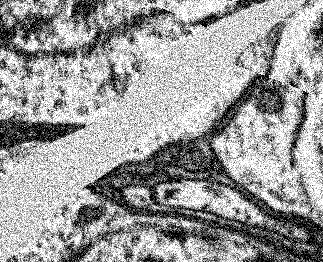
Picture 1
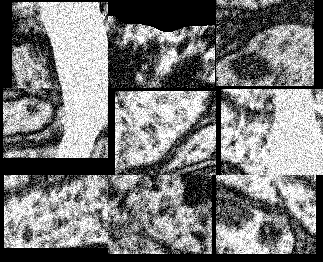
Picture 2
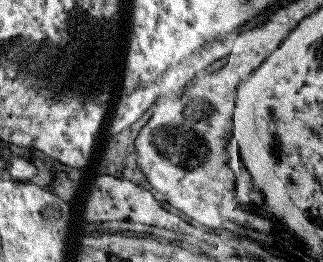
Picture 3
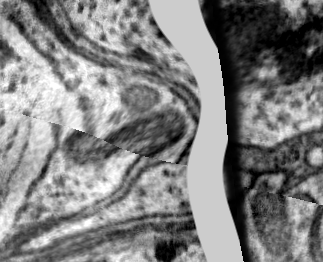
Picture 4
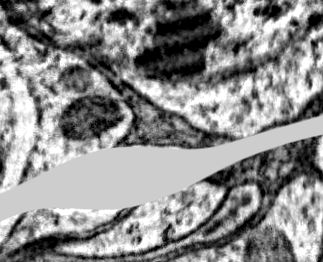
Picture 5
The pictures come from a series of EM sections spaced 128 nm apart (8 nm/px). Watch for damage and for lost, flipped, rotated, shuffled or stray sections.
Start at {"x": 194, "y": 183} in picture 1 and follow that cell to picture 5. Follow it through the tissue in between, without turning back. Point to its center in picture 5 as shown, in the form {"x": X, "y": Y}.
{"x": 156, "y": 219}

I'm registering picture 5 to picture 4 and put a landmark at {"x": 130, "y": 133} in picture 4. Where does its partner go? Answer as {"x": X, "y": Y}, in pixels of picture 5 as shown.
{"x": 76, "y": 109}

